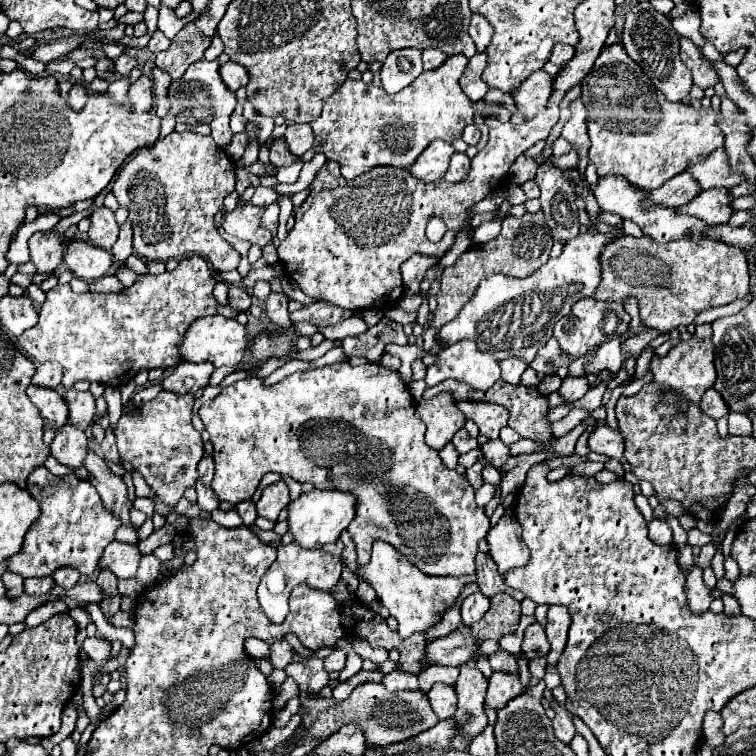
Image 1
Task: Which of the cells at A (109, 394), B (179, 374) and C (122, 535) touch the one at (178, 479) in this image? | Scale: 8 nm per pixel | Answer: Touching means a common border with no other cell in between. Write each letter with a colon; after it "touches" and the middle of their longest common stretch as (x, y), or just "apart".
A: touches (117, 422)
B: touches (178, 393)
C: apart

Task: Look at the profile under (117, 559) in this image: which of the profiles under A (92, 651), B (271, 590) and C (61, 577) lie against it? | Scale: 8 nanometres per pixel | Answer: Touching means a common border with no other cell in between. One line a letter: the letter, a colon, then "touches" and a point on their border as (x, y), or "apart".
A: apart
B: apart
C: apart

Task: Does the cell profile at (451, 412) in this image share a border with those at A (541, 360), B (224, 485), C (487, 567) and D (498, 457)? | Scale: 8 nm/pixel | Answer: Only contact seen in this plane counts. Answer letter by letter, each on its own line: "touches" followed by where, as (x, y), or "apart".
A: apart
B: touches (424, 430)
C: apart
D: apart

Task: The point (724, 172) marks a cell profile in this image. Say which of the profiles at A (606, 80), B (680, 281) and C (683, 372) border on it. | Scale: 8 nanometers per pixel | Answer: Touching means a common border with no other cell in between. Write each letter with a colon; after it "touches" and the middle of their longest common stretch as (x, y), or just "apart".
A: touches (702, 158)
B: apart
C: apart

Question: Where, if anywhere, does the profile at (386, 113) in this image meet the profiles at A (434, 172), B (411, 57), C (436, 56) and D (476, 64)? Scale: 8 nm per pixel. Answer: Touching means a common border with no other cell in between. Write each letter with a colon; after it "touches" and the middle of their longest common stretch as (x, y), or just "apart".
A: touches (425, 148)
B: touches (403, 87)
C: touches (437, 67)
D: touches (461, 87)

